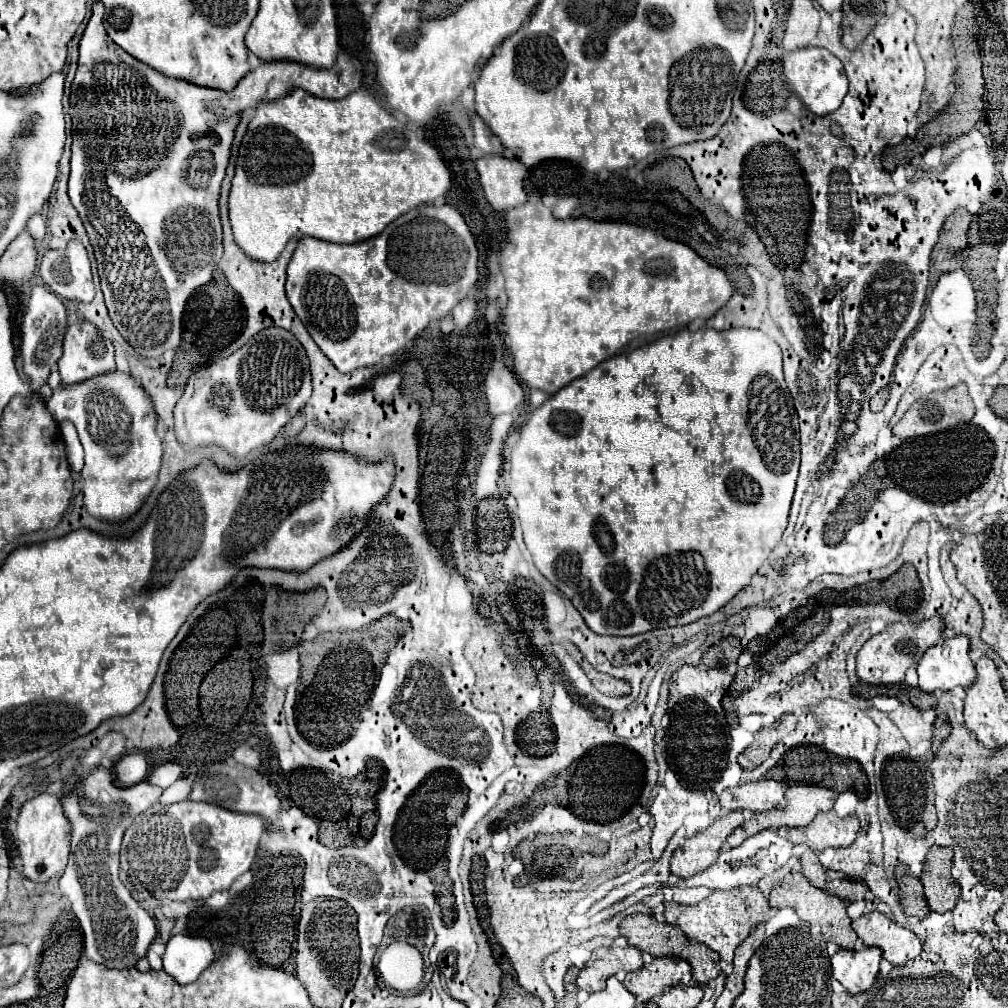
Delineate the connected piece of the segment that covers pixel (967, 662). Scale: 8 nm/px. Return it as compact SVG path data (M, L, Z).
M957 634L931 646L919 660L919 688L923 692L953 690L955 686L967 688L975 680L975 666L969 658L969 638Z

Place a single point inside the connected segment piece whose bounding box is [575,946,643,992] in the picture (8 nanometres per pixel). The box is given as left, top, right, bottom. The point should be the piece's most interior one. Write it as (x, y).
(604, 962)

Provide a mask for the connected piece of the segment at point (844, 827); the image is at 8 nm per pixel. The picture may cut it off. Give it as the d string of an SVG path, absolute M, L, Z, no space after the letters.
M835 810L817 814L815 820L803 828L781 826L779 836L791 840L793 844L807 844L811 850L821 852L827 846L849 846L859 830L857 816L837 816Z

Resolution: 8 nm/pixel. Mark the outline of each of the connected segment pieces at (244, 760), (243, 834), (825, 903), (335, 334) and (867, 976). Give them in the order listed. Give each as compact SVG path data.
M237 746L233 750L233 758L243 764L243 766L251 766L251 768L257 768L261 758L259 758L259 752L253 750L253 748L247 748L247 746Z
M183 800L169 804L167 814L175 818L175 826L179 826L179 834L183 834L183 850L187 850L187 870L183 870L183 878L179 878L179 886L175 886L175 890L155 890L155 898L179 902L201 900L209 898L217 890L227 890L237 876L245 874L251 868L259 840L269 828L269 822L265 818L259 818L259 814L239 814L209 802Z
M801 872L787 874L782 882L775 886L775 889L771 890L768 903L769 906L775 909L789 907L797 912L797 916L803 922L821 926L821 934L825 936L825 940L835 942L841 948L853 948L853 944L857 940L857 934L851 928L851 918L847 918L847 912L845 912L845 902L835 898L835 896L831 896L831 894L827 894L825 890L819 890L819 888L811 886L807 882L807 878L803 878Z
M443 204L419 206L399 216L381 234L359 244L333 244L311 236L301 238L287 266L285 290L295 314L307 326L311 338L323 354L337 366L339 372L353 372L363 366L379 364L383 356L395 354L411 338L425 330L431 320L451 312L451 308L455 308L475 288L477 280L475 238L461 212L455 206Z
M863 948L863 950L837 950L831 958L833 978L837 978L847 992L859 994L871 988L879 972L881 950L879 948Z

